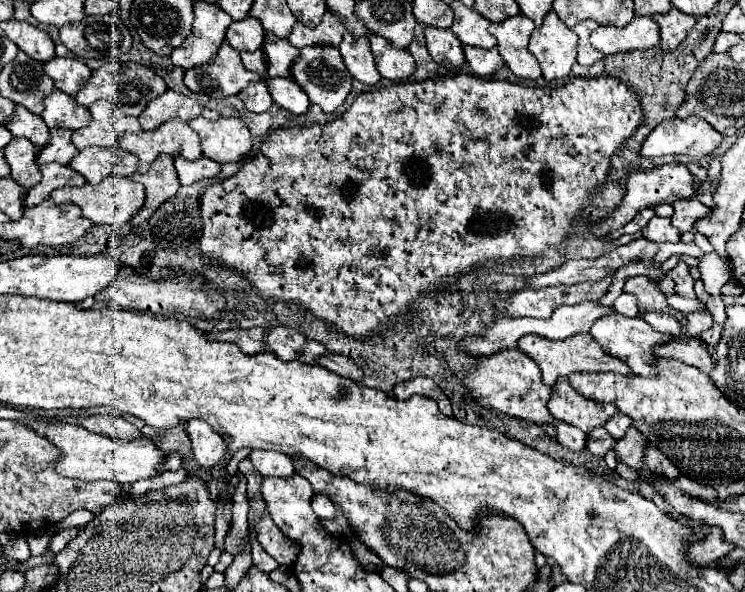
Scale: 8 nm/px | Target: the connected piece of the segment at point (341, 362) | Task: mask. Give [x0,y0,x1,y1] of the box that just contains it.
[315,352,363,382]

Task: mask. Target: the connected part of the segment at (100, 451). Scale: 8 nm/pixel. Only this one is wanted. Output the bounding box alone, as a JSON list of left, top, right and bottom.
[27,422,165,486]

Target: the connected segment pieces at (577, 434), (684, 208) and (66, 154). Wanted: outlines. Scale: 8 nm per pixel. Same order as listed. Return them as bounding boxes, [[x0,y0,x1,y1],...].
[[555,422,587,451],[671,200,709,234],[35,128,77,164]]

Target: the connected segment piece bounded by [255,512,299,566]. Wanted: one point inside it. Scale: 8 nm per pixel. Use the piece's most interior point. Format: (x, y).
(275, 543)

